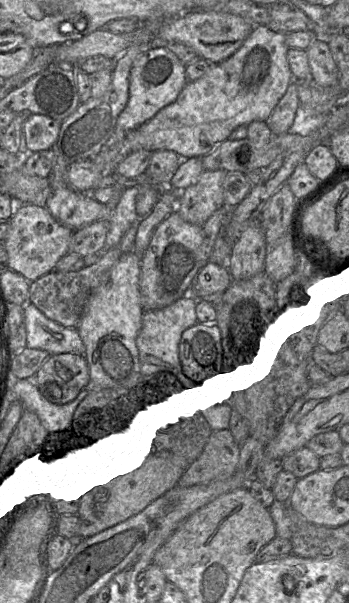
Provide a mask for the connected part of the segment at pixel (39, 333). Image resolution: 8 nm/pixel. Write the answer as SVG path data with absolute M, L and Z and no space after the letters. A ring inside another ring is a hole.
M30 302L22 307L26 348L44 350L50 355L71 353L85 357L85 346L76 328L67 328L49 319Z

